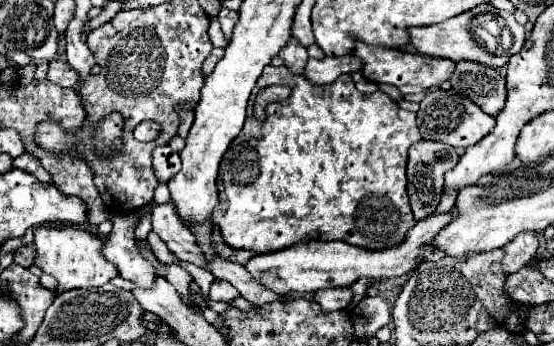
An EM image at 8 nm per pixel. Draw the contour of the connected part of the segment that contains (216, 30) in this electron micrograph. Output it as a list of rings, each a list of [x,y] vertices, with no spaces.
[[[212,17],[210,19],[210,27],[208,29],[208,35],[214,48],[217,47],[225,48],[227,46],[227,41],[221,30],[221,26],[217,17]]]

